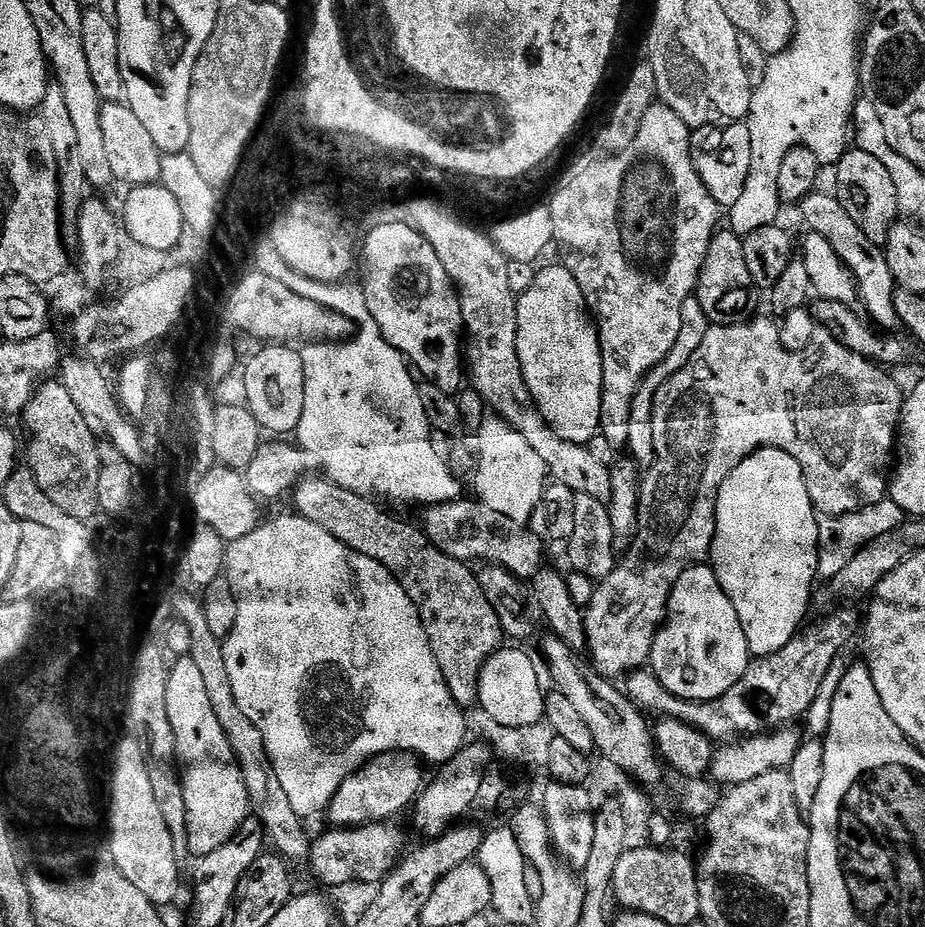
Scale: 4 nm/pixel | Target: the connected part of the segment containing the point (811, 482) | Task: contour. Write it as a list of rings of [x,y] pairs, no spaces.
[[[763,314],[744,321],[743,324],[712,324],[706,338],[702,338],[702,346],[694,350],[694,358],[654,398],[654,450],[656,461],[643,473],[640,481],[640,504],[638,510],[638,534],[632,539],[628,551],[619,557],[616,569],[605,580],[596,584],[594,598],[590,598],[590,606],[583,609],[584,625],[586,626],[586,656],[594,669],[595,675],[605,678],[620,678],[629,672],[643,669],[651,661],[652,647],[656,641],[658,629],[664,623],[668,611],[668,599],[682,574],[695,564],[703,564],[712,555],[712,539],[716,533],[716,503],[718,490],[728,475],[742,463],[747,456],[754,454],[759,448],[780,448],[798,466],[802,466],[802,474],[806,478],[806,486],[810,494],[810,502],[821,517],[845,516],[848,512],[857,512],[866,506],[874,506],[874,502],[882,502],[888,496],[890,483],[890,465],[894,460],[894,449],[898,443],[898,425],[900,411],[904,408],[905,393],[900,393],[896,380],[887,376],[883,367],[873,361],[862,358],[862,354],[854,354],[854,350],[846,350],[842,342],[838,342],[832,333],[817,331],[814,342],[801,352],[791,352],[782,346],[780,341],[780,325],[775,319],[767,320]]]

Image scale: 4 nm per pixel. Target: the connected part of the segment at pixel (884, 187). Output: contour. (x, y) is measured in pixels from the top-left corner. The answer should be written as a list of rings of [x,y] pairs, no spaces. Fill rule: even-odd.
[[[858,147],[844,153],[840,163],[835,165],[836,189],[835,195],[846,206],[846,214],[858,222],[858,227],[862,229],[862,234],[870,238],[870,242],[884,245],[888,241],[888,235],[893,226],[898,222],[898,198],[894,190],[894,182],[890,179],[890,170],[874,158],[874,154],[866,154]]]

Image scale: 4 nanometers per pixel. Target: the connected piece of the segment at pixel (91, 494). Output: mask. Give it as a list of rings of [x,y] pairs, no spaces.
[[[59,382],[41,383],[25,406],[22,419],[32,435],[26,464],[38,486],[66,514],[85,522],[91,521],[91,516],[97,514],[99,509],[98,437],[86,426],[69,391]]]

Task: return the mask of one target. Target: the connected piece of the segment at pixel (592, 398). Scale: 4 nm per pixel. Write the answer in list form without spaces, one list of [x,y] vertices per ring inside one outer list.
[[[556,262],[553,268],[541,267],[536,273],[530,290],[526,290],[526,294],[518,297],[516,301],[516,313],[518,314],[518,362],[522,366],[524,381],[530,390],[532,400],[536,403],[536,409],[542,414],[542,418],[548,425],[566,442],[574,442],[575,444],[587,446],[590,440],[597,436],[600,430],[600,415],[602,414],[602,350],[600,349],[600,334],[597,321],[588,307],[586,298],[574,278],[574,274],[570,274],[570,270],[560,262]]]

